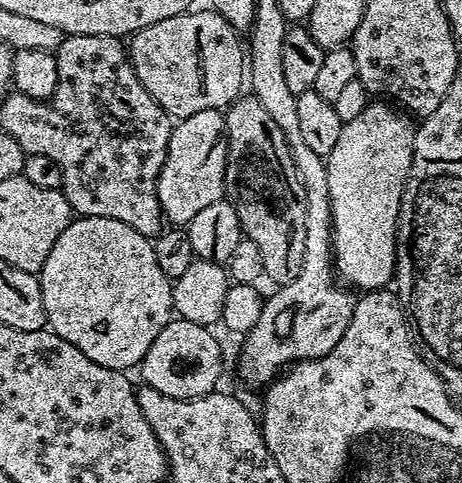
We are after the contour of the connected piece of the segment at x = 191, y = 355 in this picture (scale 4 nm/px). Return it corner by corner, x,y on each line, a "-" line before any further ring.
173,317
166,328
158,332
154,344
150,344
146,356
140,361
138,373
144,377
143,385
158,388
158,392
175,398
197,398
213,393
217,389
220,369
224,366
224,354
220,351
219,340
212,333
207,326

